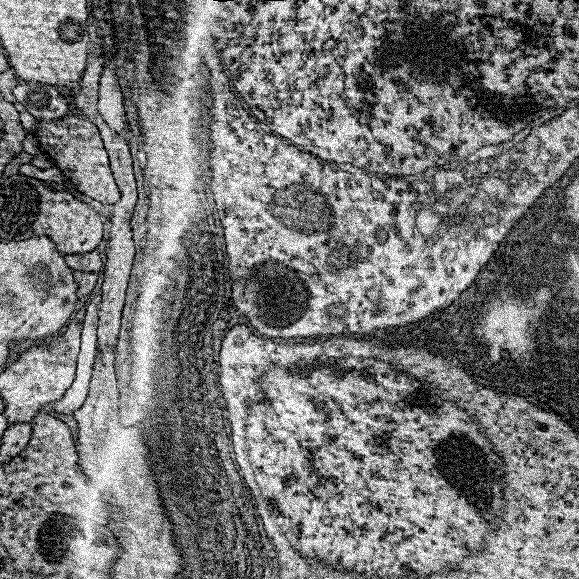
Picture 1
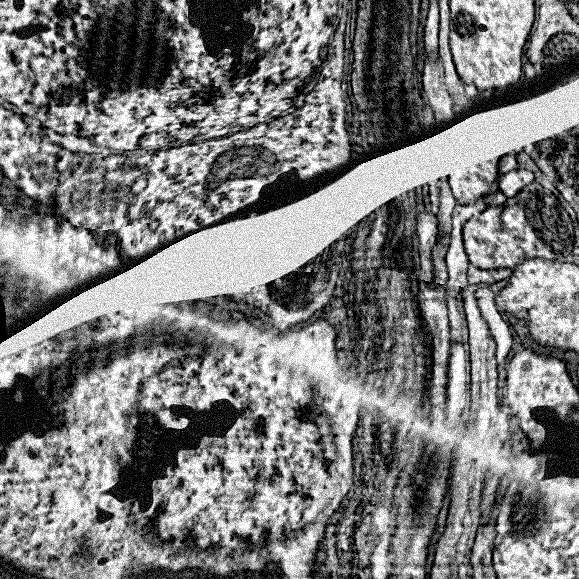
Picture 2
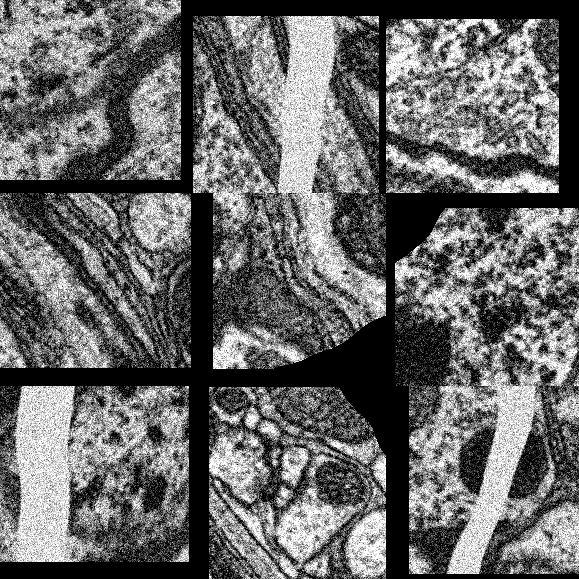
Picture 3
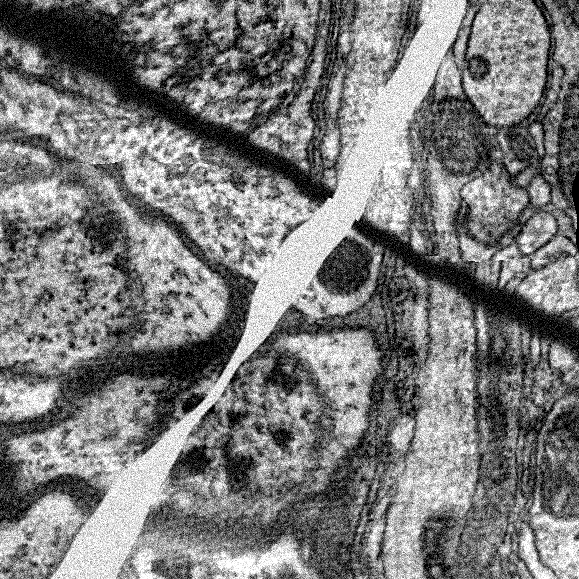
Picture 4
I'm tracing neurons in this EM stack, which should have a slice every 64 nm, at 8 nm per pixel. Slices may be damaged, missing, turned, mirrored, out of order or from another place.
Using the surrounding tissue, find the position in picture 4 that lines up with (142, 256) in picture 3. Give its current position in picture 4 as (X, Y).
(543, 373)

